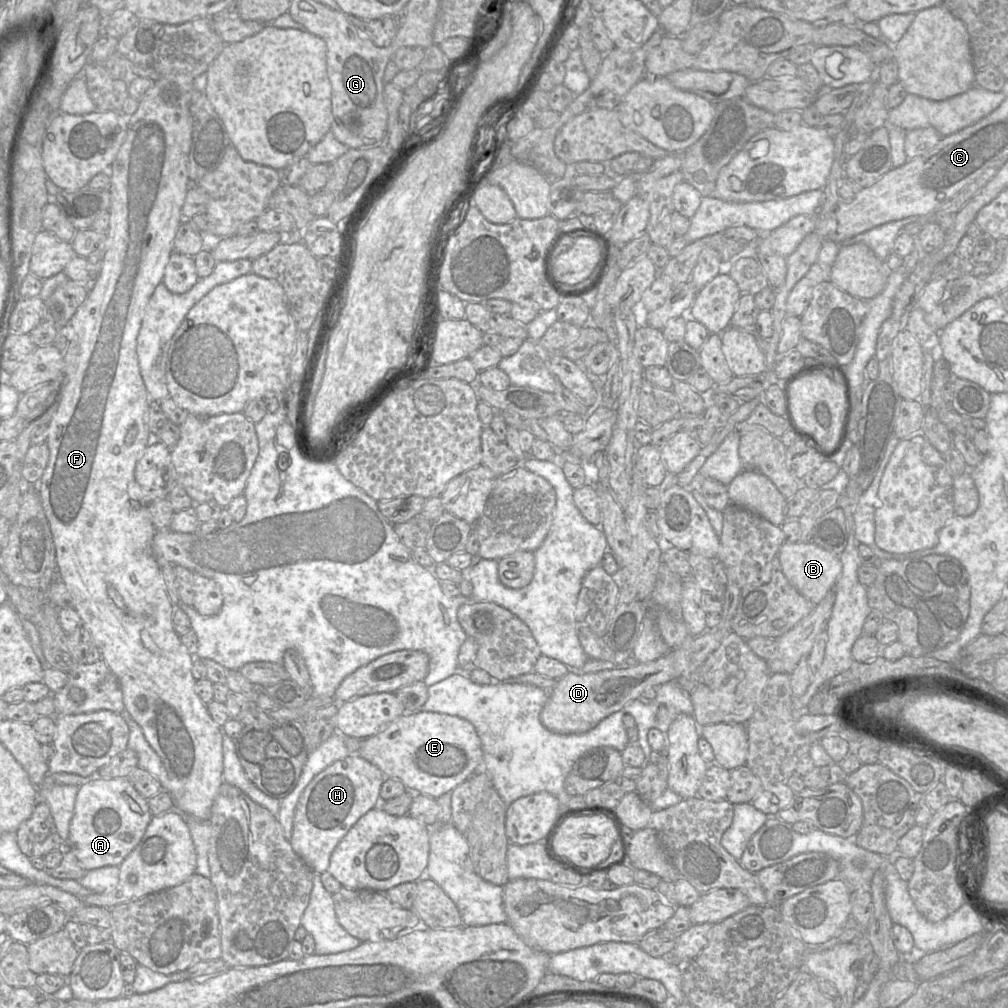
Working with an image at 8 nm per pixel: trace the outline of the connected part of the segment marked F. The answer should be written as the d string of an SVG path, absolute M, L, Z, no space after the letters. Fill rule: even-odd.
M189 75L166 76L153 82L141 100L138 109L128 119L126 140L120 147L112 165L112 175L109 192L110 222L106 238L105 257L102 269L96 278L95 284L84 302L79 306L70 320L70 325L78 335L79 353L76 358L73 373L67 379L67 384L62 390L62 398L59 406L48 424L48 436L46 444L49 448L50 457L44 474L37 484L37 491L41 498L44 512L49 521L51 532L56 548L57 576L69 590L73 608L82 620L82 624L90 633L94 646L99 650L101 659L116 676L123 694L125 710L140 726L145 739L161 759L168 777L171 781L171 796L175 802L175 809L183 816L191 816L198 820L208 820L211 816L212 806L223 781L223 730L211 718L207 705L204 704L195 690L196 680L192 675L194 655L191 655L180 641L180 636L175 632L172 623L174 606L167 594L167 589L160 565L153 552L153 538L157 531L153 525L148 505L142 500L142 492L135 480L135 466L138 459L148 446L150 430L147 425L147 410L150 397L142 379L137 356L137 337L145 315L145 309L150 297L157 285L163 282L165 266L171 254L174 252L173 240L182 220L182 207L189 187L192 186L188 177L188 158L192 143L192 118L189 111L195 79ZM144 696L147 707L140 711L135 705L135 699Z

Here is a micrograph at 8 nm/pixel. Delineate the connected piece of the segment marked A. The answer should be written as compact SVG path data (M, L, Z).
M127 778L86 779L78 789L69 835L63 849L73 852L86 872L105 866L119 866L144 836L152 816L148 800L139 794Z

